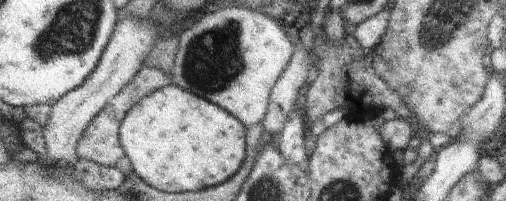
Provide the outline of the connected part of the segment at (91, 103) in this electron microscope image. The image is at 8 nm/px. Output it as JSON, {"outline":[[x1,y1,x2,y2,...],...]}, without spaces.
{"outline":[[135,16,121,18,116,23,115,36,111,36,111,48,103,53,103,64,95,67,95,76,83,83,83,88,75,88,62,96,57,103,51,105,51,114,47,118,45,128,42,128,43,140,45,140,45,156,33,161,38,161,43,166,61,167,64,165,73,166,78,159,78,140,81,138,87,125,107,106,107,103,118,95,119,92,131,83,137,72,144,64,143,61,154,44,158,41,157,29,154,23,149,20,140,21]]}

